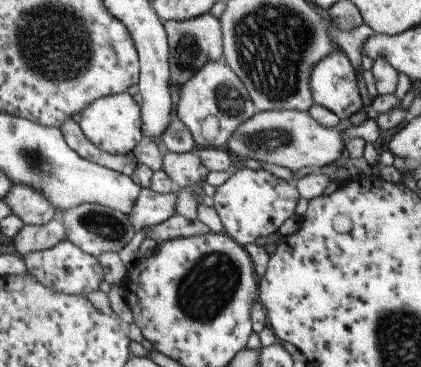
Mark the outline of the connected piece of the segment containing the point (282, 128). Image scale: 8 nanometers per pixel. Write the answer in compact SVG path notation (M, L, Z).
M291 109L259 111L234 132L226 148L238 161L252 158L287 167L292 171L301 168L323 168L347 155L346 130L350 128L348 120L342 120L342 124L337 128L328 129L319 124L310 113Z

